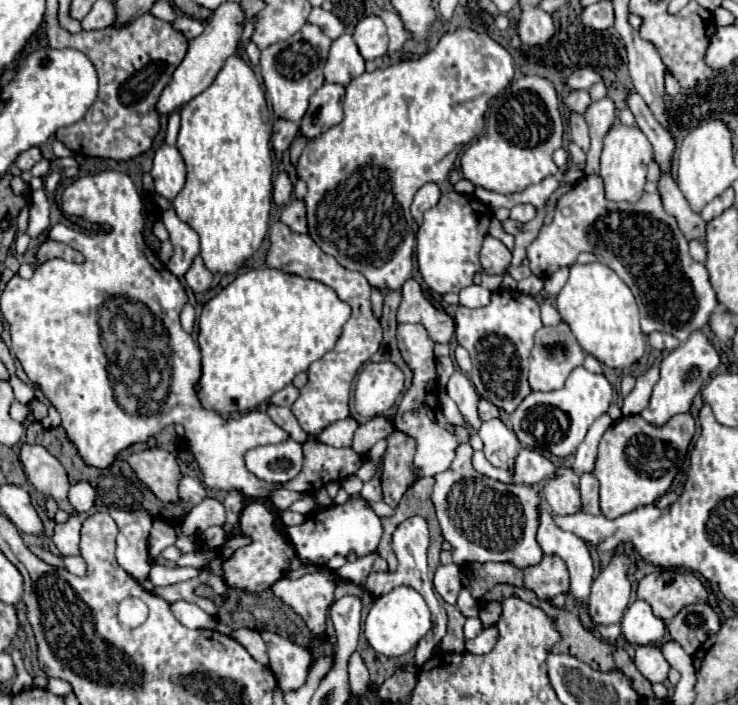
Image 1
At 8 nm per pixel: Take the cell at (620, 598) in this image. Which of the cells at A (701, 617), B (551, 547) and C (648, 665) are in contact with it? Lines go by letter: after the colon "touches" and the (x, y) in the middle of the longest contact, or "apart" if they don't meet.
A: apart
B: touches (590, 593)
C: apart

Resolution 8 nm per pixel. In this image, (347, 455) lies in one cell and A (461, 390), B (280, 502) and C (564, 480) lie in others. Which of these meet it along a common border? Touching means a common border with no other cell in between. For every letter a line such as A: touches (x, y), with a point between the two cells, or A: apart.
A: apart
B: touches (292, 490)
C: apart

